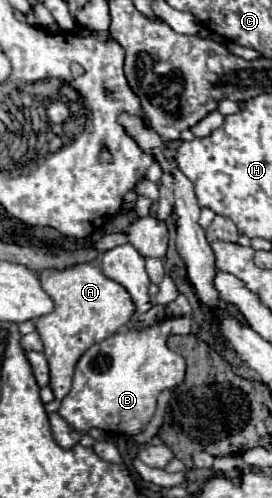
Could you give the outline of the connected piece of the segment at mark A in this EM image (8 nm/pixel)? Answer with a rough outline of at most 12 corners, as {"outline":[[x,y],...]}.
{"outline":[[92,262],[42,270],[54,312],[36,320],[62,400],[90,342],[132,316],[126,288]]}

